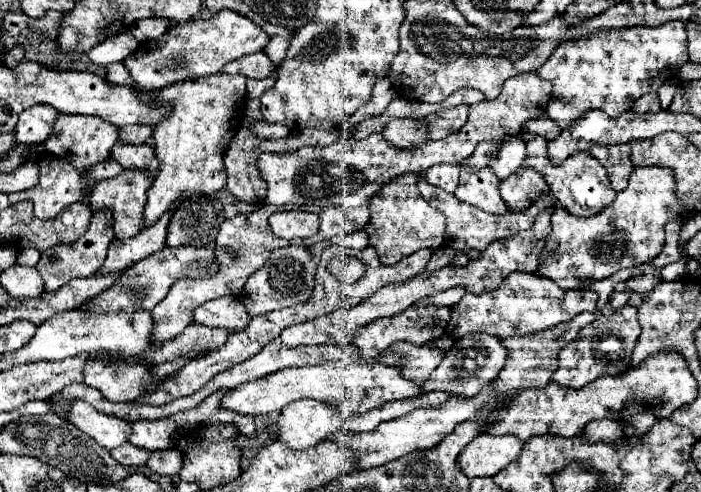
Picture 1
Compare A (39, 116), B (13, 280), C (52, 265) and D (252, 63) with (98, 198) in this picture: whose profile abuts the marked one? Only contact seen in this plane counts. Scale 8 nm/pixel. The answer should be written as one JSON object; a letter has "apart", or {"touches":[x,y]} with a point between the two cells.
{"A":"apart","B":"apart","C":{"touches":[111,219]},"D":"apart"}

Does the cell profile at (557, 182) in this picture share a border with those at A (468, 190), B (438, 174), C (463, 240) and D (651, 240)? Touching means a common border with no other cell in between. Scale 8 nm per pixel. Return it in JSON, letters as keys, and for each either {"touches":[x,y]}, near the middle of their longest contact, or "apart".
{"A":"apart","B":"apart","C":{"touches":[553,196]},"D":{"touches":[586,215]}}

